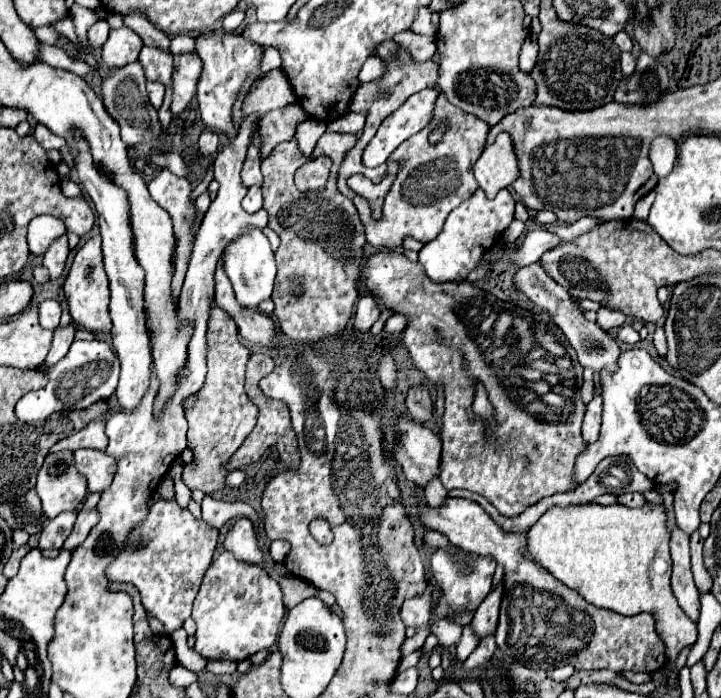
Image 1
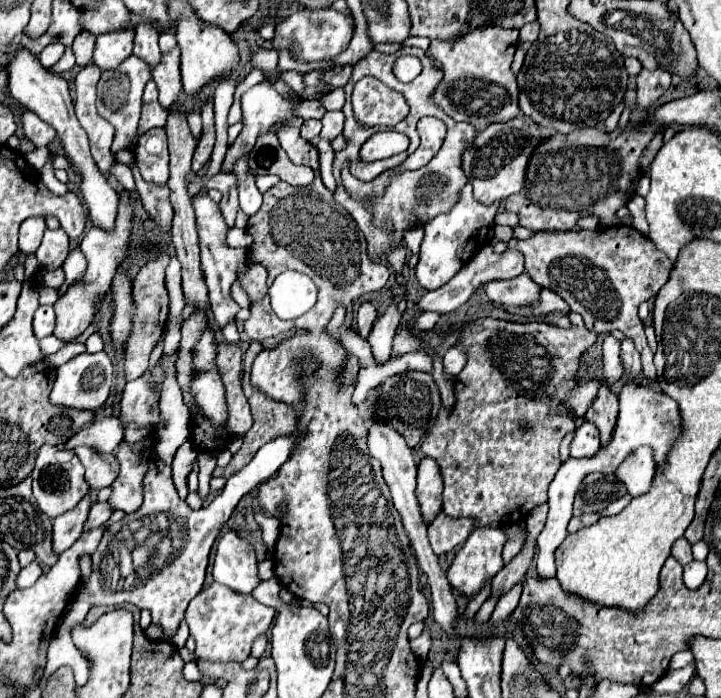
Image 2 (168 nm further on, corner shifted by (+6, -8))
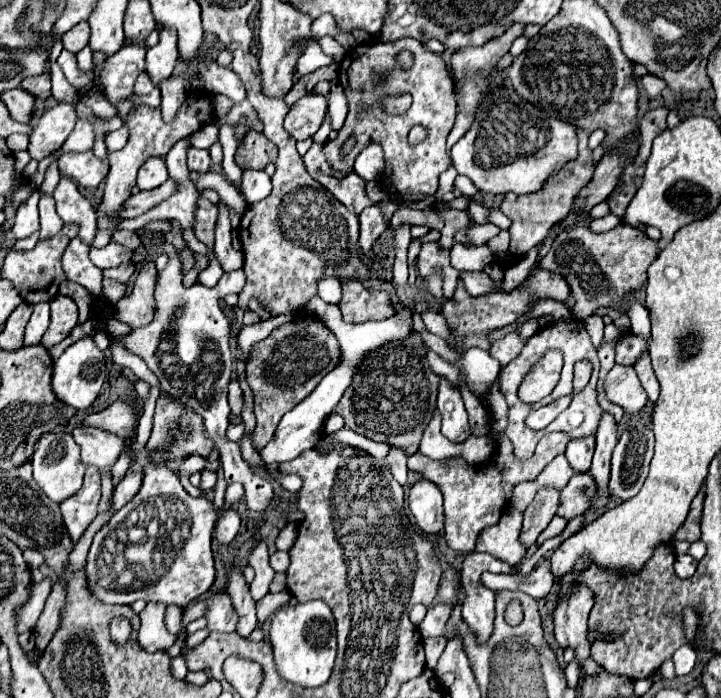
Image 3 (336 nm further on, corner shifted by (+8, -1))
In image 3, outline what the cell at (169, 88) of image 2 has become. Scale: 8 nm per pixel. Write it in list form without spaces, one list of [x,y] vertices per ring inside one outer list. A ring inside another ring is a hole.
[[[156,24],[156,28],[160,32],[160,40],[154,48],[148,48],[148,54],[146,54],[146,72],[154,84],[168,78],[178,60],[176,30],[162,28],[162,24]]]

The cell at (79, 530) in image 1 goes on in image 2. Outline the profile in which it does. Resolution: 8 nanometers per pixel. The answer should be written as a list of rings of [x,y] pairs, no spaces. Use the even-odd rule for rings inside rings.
[[[94,503],[90,509],[90,515],[86,519],[86,527],[82,531],[82,535],[86,535],[86,531],[90,531],[90,527],[102,527],[112,515],[112,507],[108,503]]]

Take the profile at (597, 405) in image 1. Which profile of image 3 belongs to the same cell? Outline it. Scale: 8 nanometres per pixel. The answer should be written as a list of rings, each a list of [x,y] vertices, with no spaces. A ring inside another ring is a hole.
[[[594,436],[578,438],[578,440],[572,440],[568,444],[566,458],[568,458],[568,462],[570,462],[570,466],[574,468],[576,474],[582,474],[582,472],[590,470],[592,452],[594,452]]]

